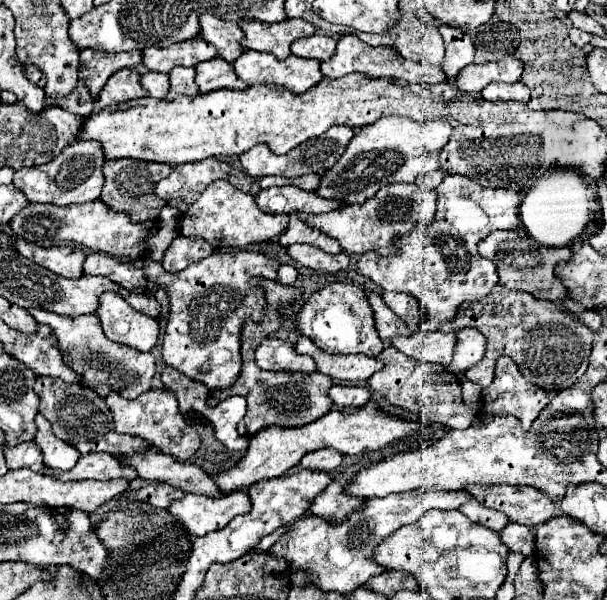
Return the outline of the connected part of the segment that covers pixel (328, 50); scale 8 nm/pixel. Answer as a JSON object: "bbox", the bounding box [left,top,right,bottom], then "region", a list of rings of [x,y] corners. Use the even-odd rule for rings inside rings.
{"bbox":[291,33,335,61],"region":[[[315,33],[313,37],[293,41],[291,51],[297,57],[327,61],[335,55],[335,39],[329,37],[329,35],[323,35],[323,33]]]}

